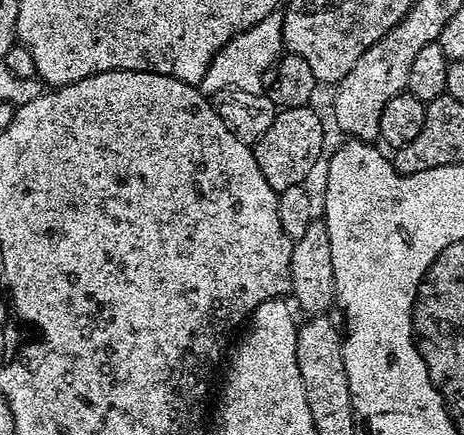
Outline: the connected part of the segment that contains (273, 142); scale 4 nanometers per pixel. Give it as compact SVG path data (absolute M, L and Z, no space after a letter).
M311 105L277 109L274 124L252 146L252 155L258 160L258 168L262 168L262 176L266 176L266 184L277 192L301 185L324 150L324 122L312 109Z

